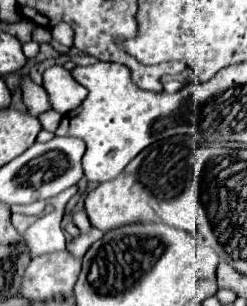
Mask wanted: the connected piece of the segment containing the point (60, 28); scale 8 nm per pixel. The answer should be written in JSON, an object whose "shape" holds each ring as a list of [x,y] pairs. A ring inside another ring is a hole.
{"shape":[[[61,22],[53,29],[50,29],[50,32],[55,41],[60,41],[68,48],[73,46],[74,31],[69,24]]]}

